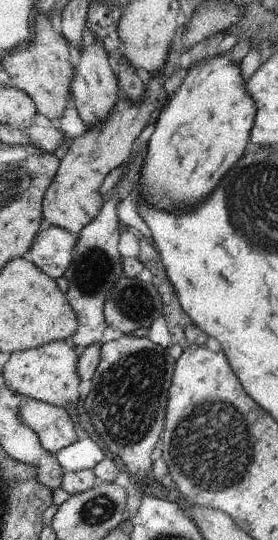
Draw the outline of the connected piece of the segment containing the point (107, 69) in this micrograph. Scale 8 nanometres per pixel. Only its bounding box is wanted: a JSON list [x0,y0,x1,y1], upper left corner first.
[68,33,120,127]

